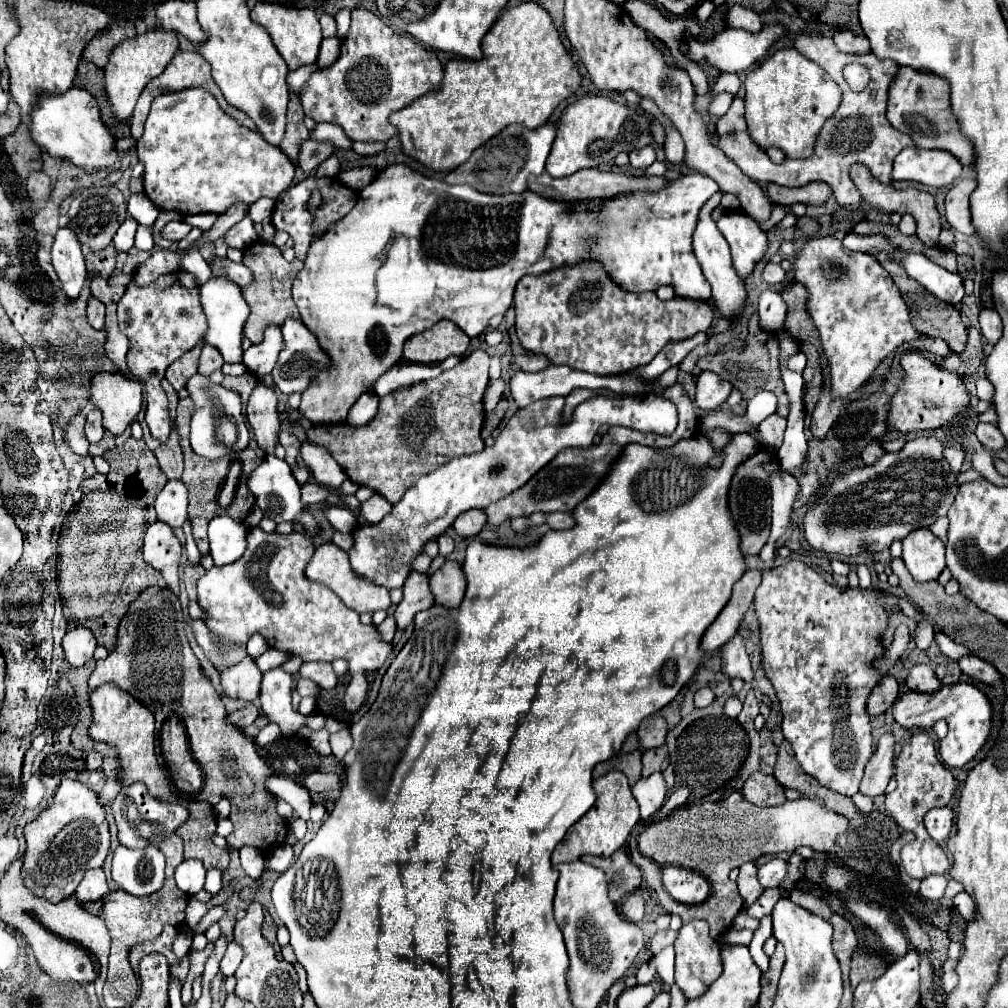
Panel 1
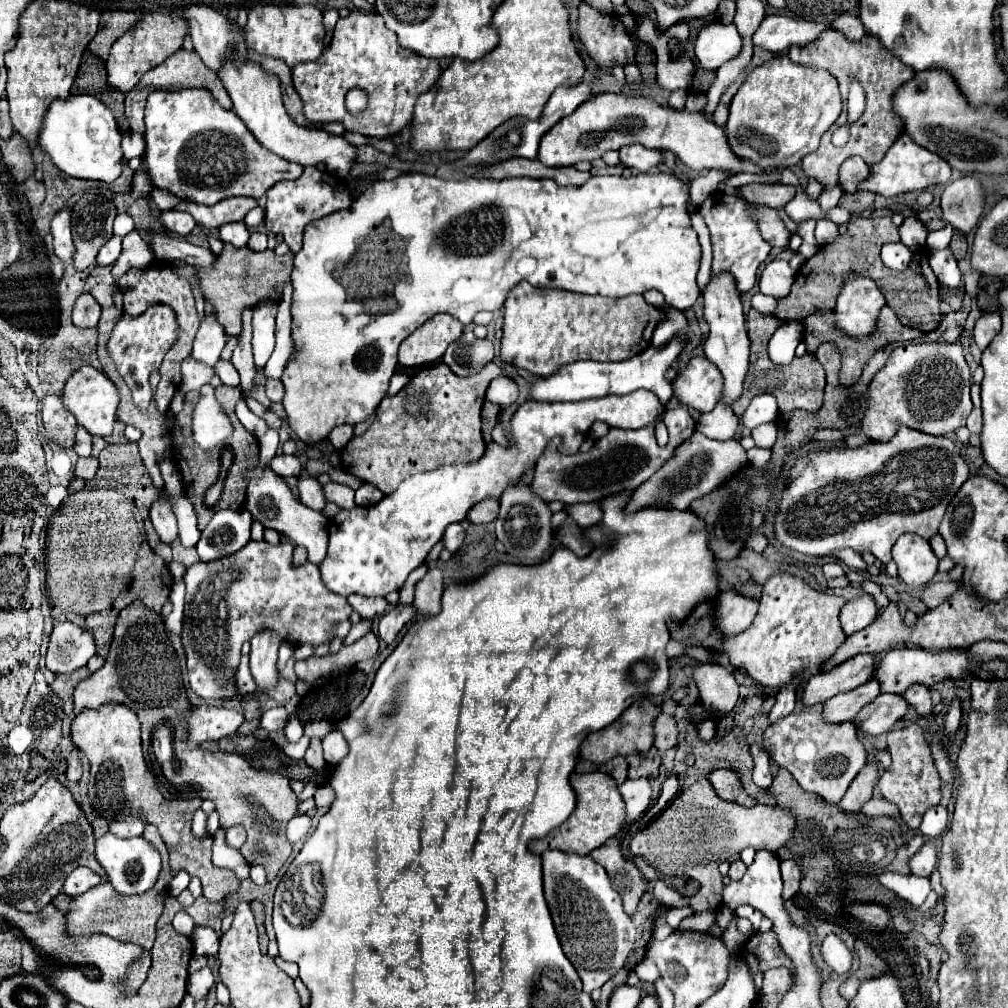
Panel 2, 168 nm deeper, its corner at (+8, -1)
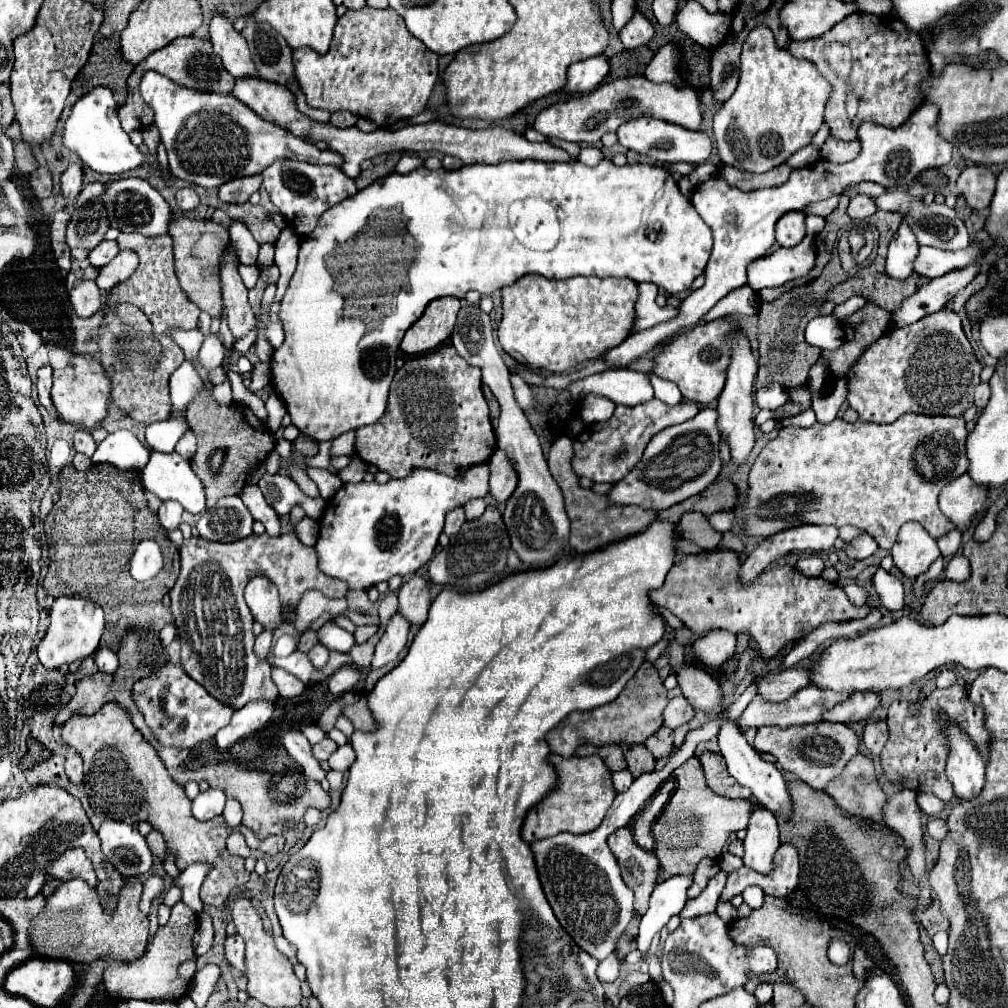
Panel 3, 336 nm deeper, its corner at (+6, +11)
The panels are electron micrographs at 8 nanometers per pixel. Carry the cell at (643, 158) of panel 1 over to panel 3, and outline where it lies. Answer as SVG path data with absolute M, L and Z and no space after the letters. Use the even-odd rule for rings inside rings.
M648 116L634 118L630 122L624 122L616 134L618 134L618 142L624 148L650 156L658 164L666 164L666 162L702 164L708 160L708 156L712 152L712 140L706 130L686 130L686 128L674 126L670 122L662 122L660 118L648 118Z

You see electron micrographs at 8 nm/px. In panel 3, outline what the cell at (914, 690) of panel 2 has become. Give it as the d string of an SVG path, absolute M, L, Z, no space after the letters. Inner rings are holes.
M946 726L946 734L950 742L946 776L954 784L954 794L960 800L976 798L986 782L986 762L958 726Z

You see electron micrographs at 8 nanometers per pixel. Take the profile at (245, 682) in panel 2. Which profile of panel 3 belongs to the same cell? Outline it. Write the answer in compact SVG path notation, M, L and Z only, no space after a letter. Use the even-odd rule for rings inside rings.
M264 630L260 636L256 636L256 646L254 646L254 650L256 650L256 654L260 656L260 658L266 658L268 656L268 652L270 652L270 648L272 648L272 632L270 630Z

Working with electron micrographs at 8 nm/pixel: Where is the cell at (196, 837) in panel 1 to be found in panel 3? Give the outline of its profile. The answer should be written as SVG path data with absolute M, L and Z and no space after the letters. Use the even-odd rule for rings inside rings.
M116 702L102 706L92 716L74 716L62 726L62 742L74 746L76 752L84 758L84 790L88 802L98 816L110 818L112 806L118 806L118 812L130 810L136 812L138 822L152 822L152 826L164 834L170 848L176 850L176 866L180 870L188 868L194 862L210 864L210 870L204 878L200 898L208 906L222 906L232 892L232 888L248 882L250 874L244 868L244 858L234 856L226 850L226 838L234 830L226 824L224 816L200 822L190 812L190 798L184 788L172 780L158 752L150 742L134 728L130 716ZM104 784L122 784L122 788L108 788ZM124 784L136 784L136 794ZM154 816L154 818L152 818Z

